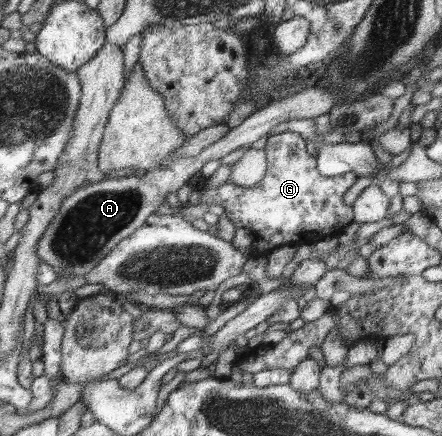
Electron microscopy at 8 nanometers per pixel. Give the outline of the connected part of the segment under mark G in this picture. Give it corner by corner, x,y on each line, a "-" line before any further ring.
283,132
269,135
264,147
267,171
263,179
253,187
241,187
229,181
218,187
208,189
204,184
192,188
201,192
200,203
217,204
224,209
225,217
235,225
235,235
231,243
237,250
247,251
253,257
263,257
269,251
285,244
311,244
322,237
338,236
343,229
354,221
353,208
343,202
343,195
355,183
357,177
352,174
341,177
327,177
317,173
316,157
307,152
306,139
295,132

